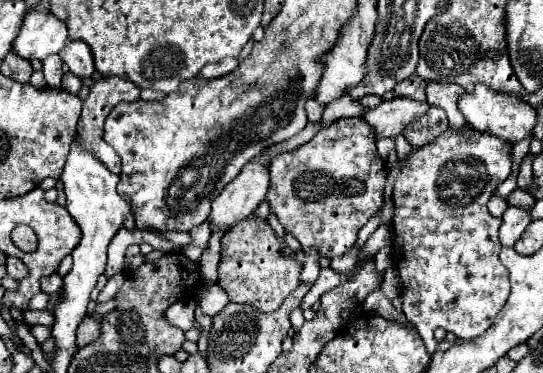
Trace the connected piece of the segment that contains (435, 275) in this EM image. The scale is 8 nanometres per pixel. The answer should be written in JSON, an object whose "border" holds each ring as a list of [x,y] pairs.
{"border":[[[466,124],[462,130],[454,130],[454,128],[448,128],[446,132],[442,132],[436,140],[432,140],[432,144],[424,144],[420,148],[412,148],[410,154],[406,158],[400,160],[400,174],[394,182],[394,194],[392,194],[392,200],[394,200],[394,206],[396,206],[396,212],[394,212],[394,220],[392,220],[392,234],[394,234],[394,254],[396,254],[396,270],[402,278],[402,302],[404,302],[404,308],[402,312],[408,316],[408,320],[412,324],[416,324],[418,328],[418,334],[422,336],[426,348],[428,348],[428,354],[432,356],[436,349],[433,349],[433,345],[430,343],[433,341],[433,332],[436,328],[444,328],[446,332],[452,332],[456,338],[462,338],[462,340],[470,340],[470,338],[476,338],[480,336],[482,332],[486,332],[488,326],[492,326],[496,314],[504,308],[506,300],[508,300],[508,294],[510,294],[510,282],[508,282],[508,270],[502,266],[498,254],[500,254],[500,242],[498,242],[498,228],[502,224],[502,218],[494,218],[486,204],[490,200],[490,196],[494,194],[494,190],[510,176],[512,172],[512,148],[502,142],[500,138],[496,136],[490,136],[490,134],[484,134],[480,130],[474,130],[470,124]]]}

